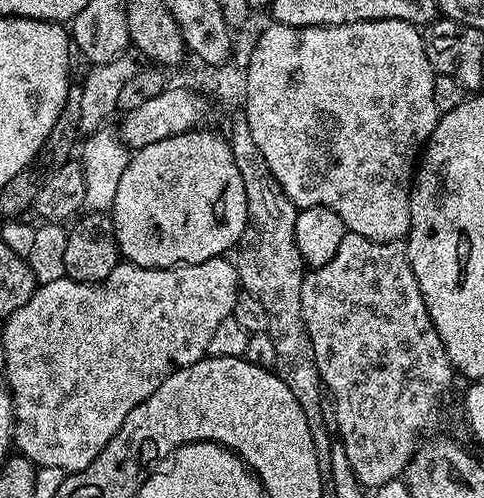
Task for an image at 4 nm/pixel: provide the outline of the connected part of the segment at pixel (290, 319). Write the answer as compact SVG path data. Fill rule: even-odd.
M232 49L230 59L221 66L214 67L211 78L211 86L215 89L215 98L231 113L231 134L229 141L233 160L237 164L237 172L241 172L241 184L245 184L245 200L247 201L247 227L245 232L239 237L239 244L233 254L235 270L239 274L240 287L247 294L256 298L265 308L268 316L268 326L265 331L273 340L273 349L277 351L277 364L274 372L281 380L285 380L293 396L297 397L297 402L305 412L306 420L309 422L310 434L313 436L314 450L317 452L320 472L330 473L330 446L332 435L329 436L323 410L321 408L321 396L323 397L323 386L319 381L317 372L317 359L313 357L313 344L309 341L309 332L305 332L305 320L301 316L301 284L305 273L305 263L299 254L299 249L295 243L295 215L297 207L289 200L289 196L277 184L277 176L269 168L265 161L265 155L261 148L257 148L256 141L253 140L252 133L249 132L249 124L246 122L246 92L248 91L247 69L251 59L250 49Z

